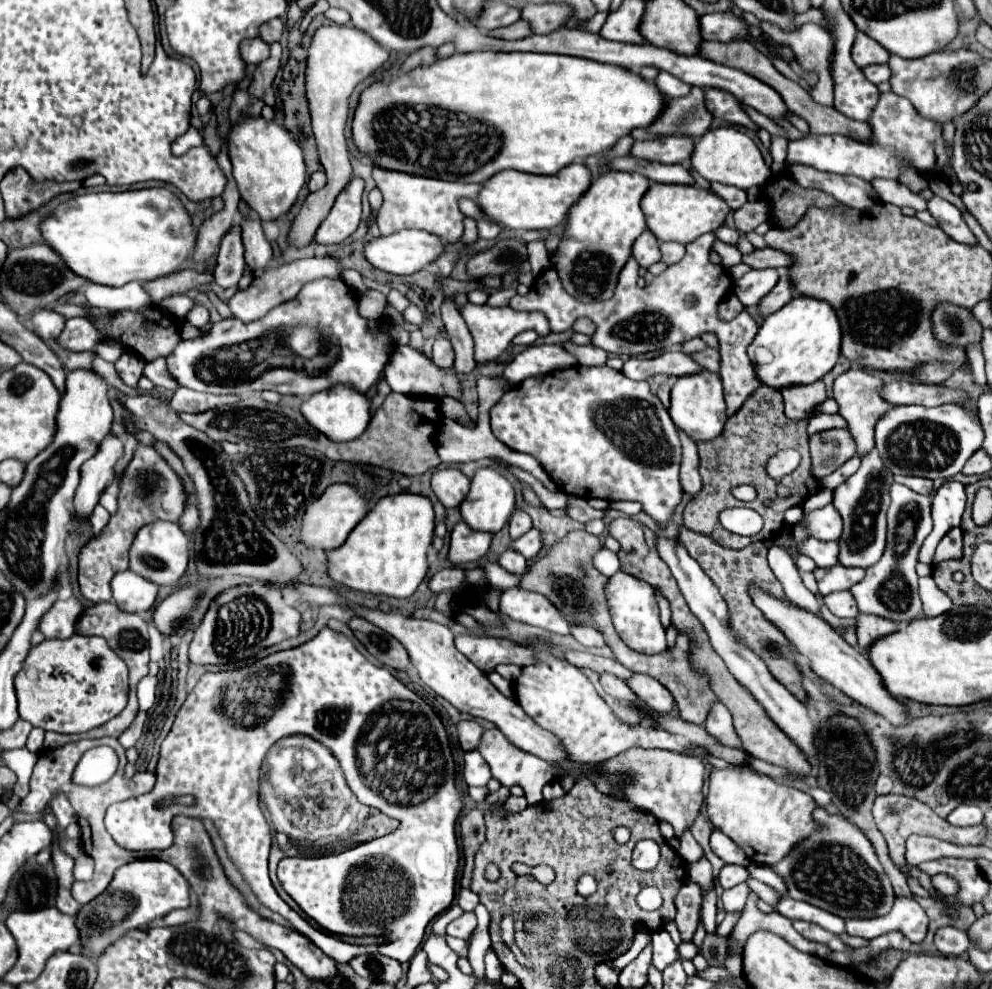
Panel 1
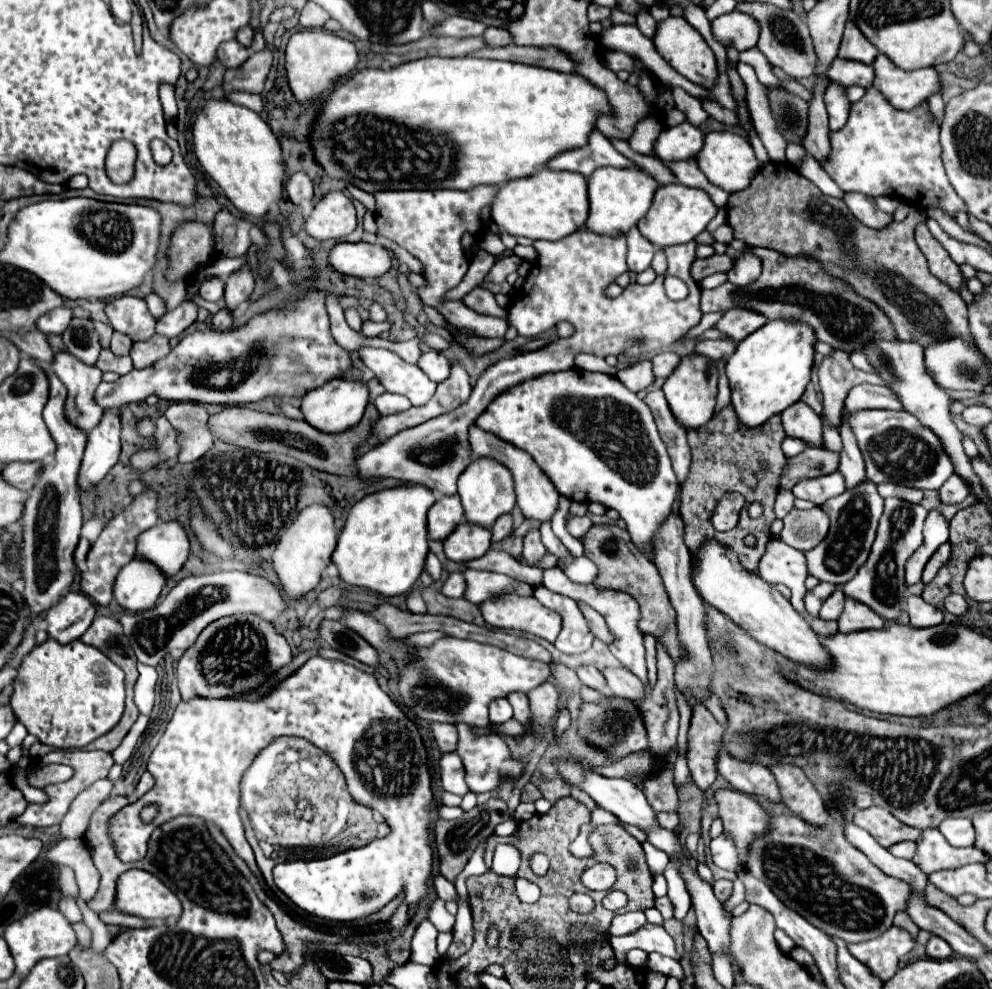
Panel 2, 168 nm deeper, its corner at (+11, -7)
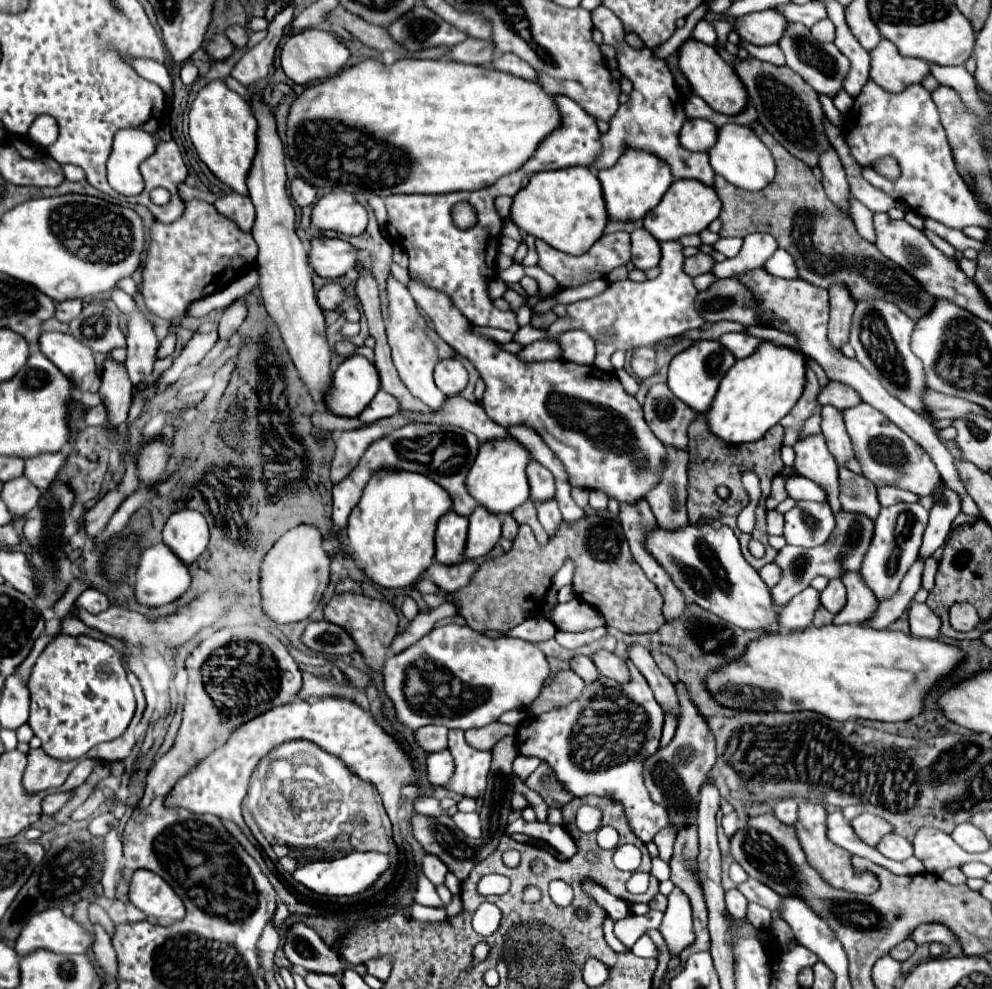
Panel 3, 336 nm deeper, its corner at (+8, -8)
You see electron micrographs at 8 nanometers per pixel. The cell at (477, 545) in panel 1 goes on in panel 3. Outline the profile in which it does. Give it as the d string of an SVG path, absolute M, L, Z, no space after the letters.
M477 507L469 517L469 535L465 547L465 559L485 557L501 537L501 517Z

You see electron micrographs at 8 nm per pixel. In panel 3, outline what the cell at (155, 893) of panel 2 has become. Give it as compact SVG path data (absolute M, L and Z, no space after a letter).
M139 869L133 873L129 899L147 917L157 917L157 919L165 917L173 921L185 917L185 905L179 899L179 895L159 875L147 869Z

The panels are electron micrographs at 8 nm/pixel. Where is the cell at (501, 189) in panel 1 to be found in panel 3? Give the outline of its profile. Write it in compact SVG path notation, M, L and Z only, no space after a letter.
M567 167L563 171L541 171L531 175L529 183L513 197L511 221L521 231L543 239L563 253L583 255L595 239L599 239L609 217L597 175L593 175L587 167Z

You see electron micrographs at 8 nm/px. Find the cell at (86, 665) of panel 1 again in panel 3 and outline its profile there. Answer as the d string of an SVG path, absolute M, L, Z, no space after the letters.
M59 633L37 657L27 685L31 691L31 713L27 723L33 729L33 733L41 739L41 747L45 749L45 753L55 759L79 759L91 747L119 737L127 729L135 713L133 687L127 681L127 673L121 665L119 653L105 641L97 641L93 637L71 637Z

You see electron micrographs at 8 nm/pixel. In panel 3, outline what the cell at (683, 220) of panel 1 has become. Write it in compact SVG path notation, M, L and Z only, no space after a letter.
M677 179L671 183L671 187L667 189L667 193L663 195L663 199L659 201L657 207L653 207L645 219L643 219L643 227L659 241L673 241L685 235L693 235L693 233L701 233L703 229L707 229L707 225L719 217L721 211L721 201L715 193L713 187L703 185L701 181L695 179Z

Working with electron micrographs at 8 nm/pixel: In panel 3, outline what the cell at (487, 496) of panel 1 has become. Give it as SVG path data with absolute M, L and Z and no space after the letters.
M515 439L489 441L479 447L479 455L465 479L465 487L471 497L485 507L491 515L507 515L513 513L515 507L523 505L529 499L529 483L525 475L525 467L531 459L531 453Z

